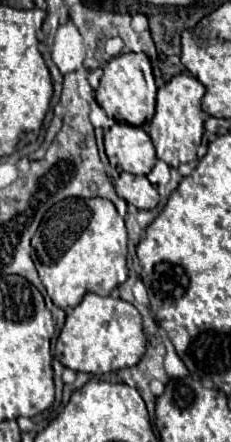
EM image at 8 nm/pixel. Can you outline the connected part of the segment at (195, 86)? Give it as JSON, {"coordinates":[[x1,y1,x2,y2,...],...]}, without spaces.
{"coordinates":[[187,72,173,76,163,88,157,90,157,112,147,128,147,134,155,144,157,158,167,162,171,168,197,160,197,146,201,144,203,118,205,118,201,110,203,94,205,94,203,84]]}

